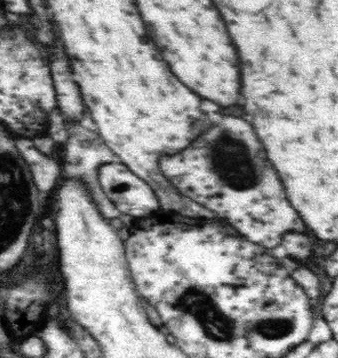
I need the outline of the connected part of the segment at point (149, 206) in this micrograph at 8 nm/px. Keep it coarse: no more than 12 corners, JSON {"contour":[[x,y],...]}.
{"contour":[[121,161],[100,166],[97,182],[137,221],[160,207],[151,187]]}

